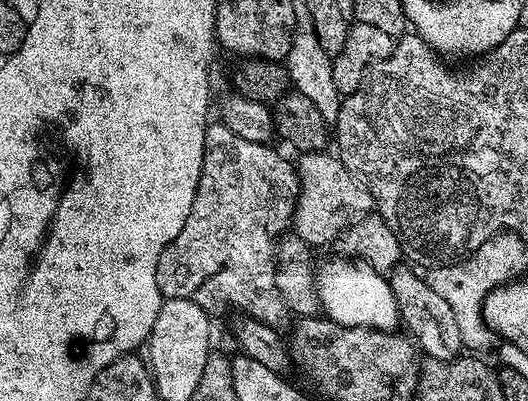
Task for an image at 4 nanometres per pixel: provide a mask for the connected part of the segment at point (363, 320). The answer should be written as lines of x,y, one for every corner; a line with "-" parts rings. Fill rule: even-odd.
326,261
316,269
316,292
321,312
344,327
397,330
400,325
396,295
389,280
365,261

